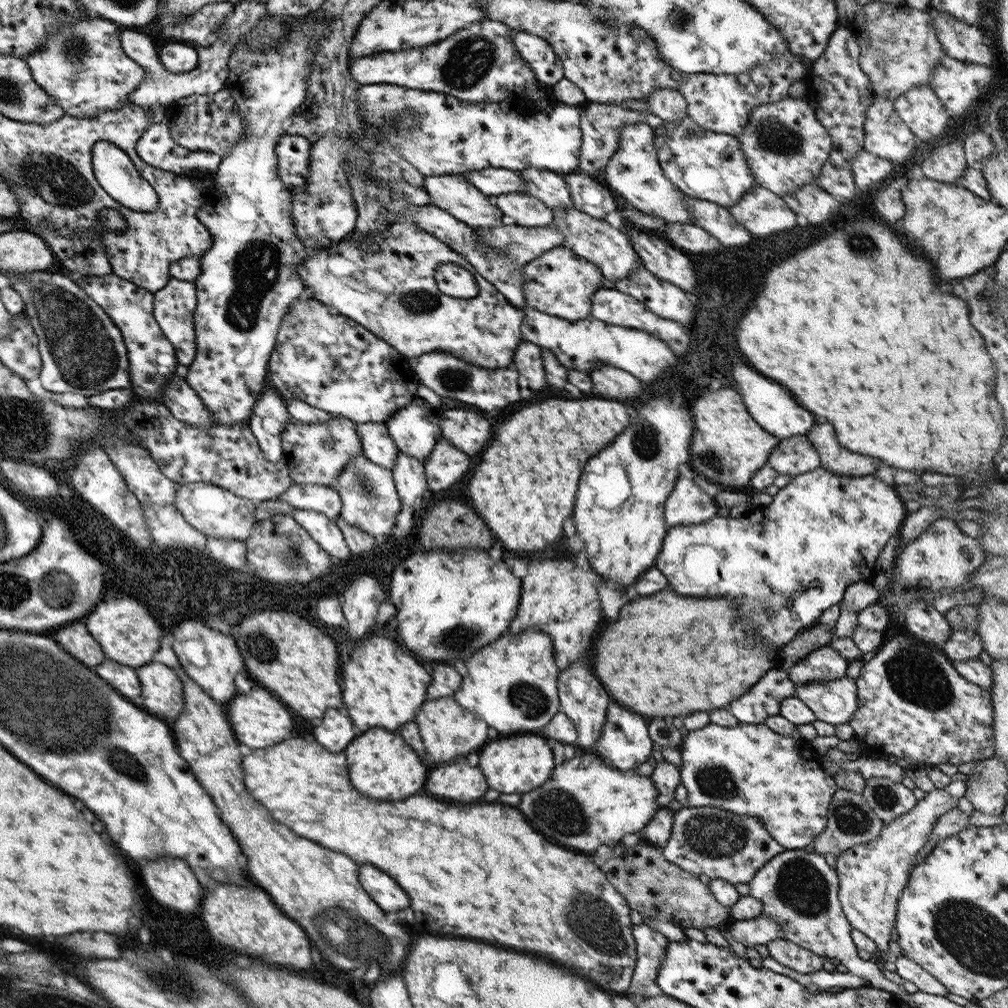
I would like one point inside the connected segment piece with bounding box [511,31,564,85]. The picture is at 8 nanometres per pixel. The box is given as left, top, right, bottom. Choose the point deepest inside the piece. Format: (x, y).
(539, 56)

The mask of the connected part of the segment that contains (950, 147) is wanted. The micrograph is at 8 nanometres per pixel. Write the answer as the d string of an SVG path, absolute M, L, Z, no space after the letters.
M951 140L941 144L941 147L931 148L921 160L923 176L929 180L957 185L966 167L963 146L959 140Z

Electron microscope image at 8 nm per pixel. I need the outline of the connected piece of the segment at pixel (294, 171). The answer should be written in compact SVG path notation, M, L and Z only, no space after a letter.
M286 134L278 140L274 147L276 175L290 192L302 193L305 191L311 143L301 136Z

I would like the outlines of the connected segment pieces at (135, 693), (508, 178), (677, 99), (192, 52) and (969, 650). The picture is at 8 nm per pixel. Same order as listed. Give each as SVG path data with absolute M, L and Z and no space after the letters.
M105 660L95 666L95 674L103 678L109 686L113 686L122 697L130 701L139 702L140 682L132 667Z
M484 168L459 175L462 175L469 185L487 196L519 192L525 186L518 171L507 168Z
M658 88L652 90L645 98L644 104L649 113L659 117L664 122L681 122L687 117L685 99L676 90Z
M169 41L157 50L161 66L169 72L189 72L197 64L195 45Z
M951 629L951 636L945 639L941 652L949 662L965 662L965 660L977 660L983 651L978 634L969 630Z

